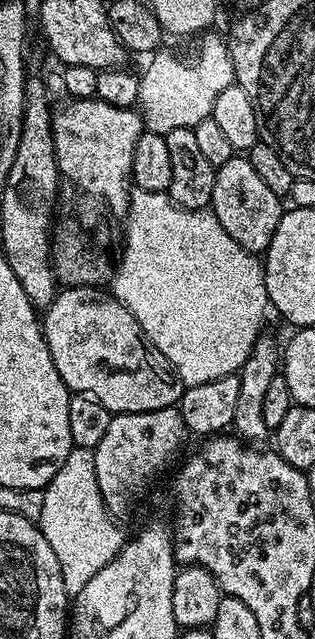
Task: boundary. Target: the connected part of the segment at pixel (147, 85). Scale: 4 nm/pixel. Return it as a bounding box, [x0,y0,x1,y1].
[137,31,236,135]

